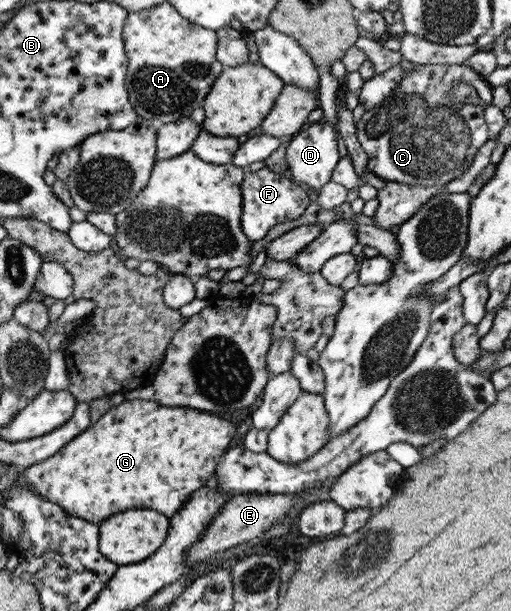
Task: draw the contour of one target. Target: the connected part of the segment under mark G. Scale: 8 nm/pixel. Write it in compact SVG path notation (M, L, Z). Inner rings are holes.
M125 400L119 405L111 406L96 423L90 424L88 429L85 429L80 435L74 437L72 441L66 443L52 457L24 468L22 473L20 473L20 477L18 477L18 484L32 486L38 492L40 498L44 498L44 500L48 500L52 504L57 504L68 516L73 515L90 523L95 523L98 526L108 515L134 509L156 509L156 511L168 515L170 519L176 511L180 511L183 508L183 503L186 503L190 499L190 495L194 491L198 491L198 488L209 485L210 479L215 477L216 469L219 467L222 457L230 449L228 445L230 445L230 441L232 441L234 435L236 435L236 426L232 422L228 422L228 420L222 418L221 415L192 409L190 406L164 407L154 400Z

